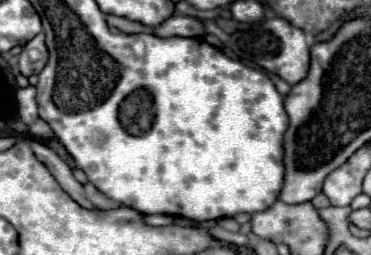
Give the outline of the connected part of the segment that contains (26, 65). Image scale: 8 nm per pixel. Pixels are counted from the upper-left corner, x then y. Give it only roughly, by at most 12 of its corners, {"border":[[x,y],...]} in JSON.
{"border":[[43,34],[29,40],[19,54],[19,72],[33,76],[47,62]]}

